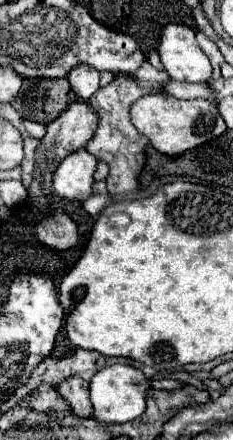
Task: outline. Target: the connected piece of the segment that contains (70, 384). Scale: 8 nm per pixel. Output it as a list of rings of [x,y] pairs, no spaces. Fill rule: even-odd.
[[[72,376],[66,378],[60,386],[58,386],[58,394],[68,402],[70,410],[78,416],[78,418],[90,418],[92,416],[92,404],[90,404],[90,394],[88,394],[88,382]]]

